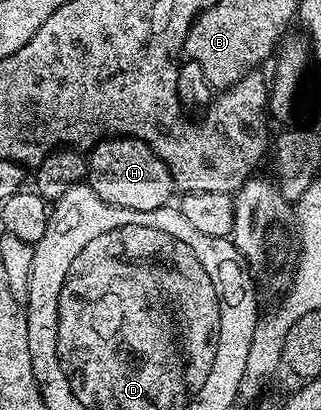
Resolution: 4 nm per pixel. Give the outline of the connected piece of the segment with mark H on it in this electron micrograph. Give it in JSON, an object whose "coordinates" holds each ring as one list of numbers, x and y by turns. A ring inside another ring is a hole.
{"coordinates":[[106,137,87,155,87,185,107,205,136,211,154,211,166,206,175,195,173,178,167,165,143,141,124,137]]}

